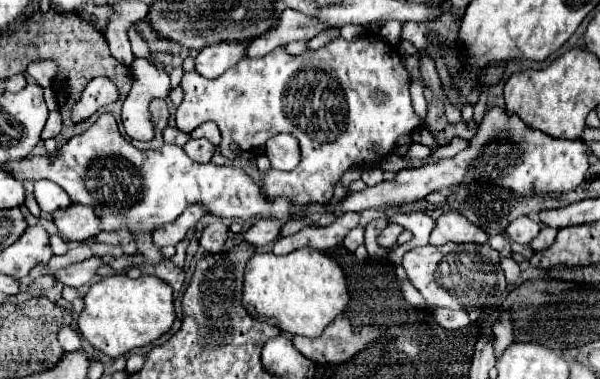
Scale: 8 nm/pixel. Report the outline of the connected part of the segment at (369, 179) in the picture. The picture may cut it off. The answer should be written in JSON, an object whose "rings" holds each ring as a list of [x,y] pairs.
{"rings":[[[364,169],[361,179],[367,186],[375,186],[383,181],[383,171],[381,169]]]}

